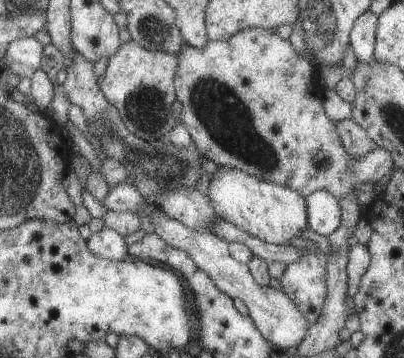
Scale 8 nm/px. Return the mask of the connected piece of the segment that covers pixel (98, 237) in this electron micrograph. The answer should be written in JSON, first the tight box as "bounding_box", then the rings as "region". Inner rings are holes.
{"bounding_box":[86,227,129,261],"region":[[[104,227],[99,232],[93,232],[86,243],[95,255],[108,260],[121,261],[129,255],[124,236],[111,228]]]}

